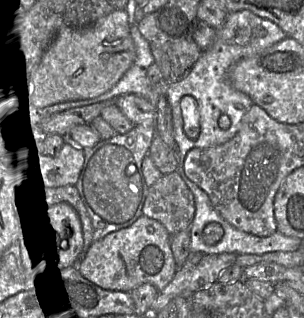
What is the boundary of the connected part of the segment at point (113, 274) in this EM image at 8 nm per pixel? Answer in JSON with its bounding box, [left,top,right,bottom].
[80,215,178,292]

